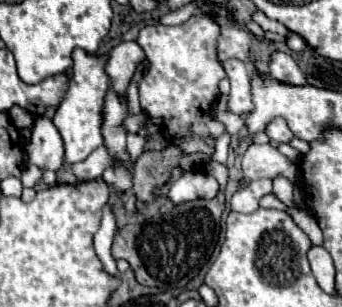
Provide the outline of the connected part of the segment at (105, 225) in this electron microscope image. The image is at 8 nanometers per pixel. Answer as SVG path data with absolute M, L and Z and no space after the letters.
M105 204L103 206L103 220L101 220L101 228L95 234L95 250L97 256L101 258L105 270L113 276L119 274L117 266L115 266L115 258L111 256L111 244L113 244L113 236L115 236L115 206L113 204Z

